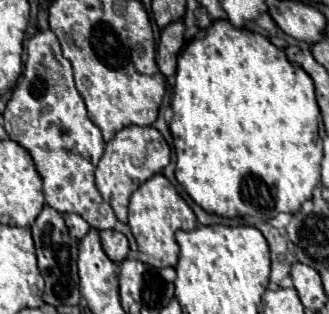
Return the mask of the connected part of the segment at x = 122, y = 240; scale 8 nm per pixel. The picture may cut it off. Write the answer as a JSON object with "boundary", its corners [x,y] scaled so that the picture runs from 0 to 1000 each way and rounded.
{"boundary":[[[310,732],[304,739],[304,771],[310,771],[310,790],[316,803],[328,809],[328,822],[347,834],[347,841],[365,841],[371,828],[389,822],[389,758],[371,745],[371,739],[353,739],[353,732]]]}

